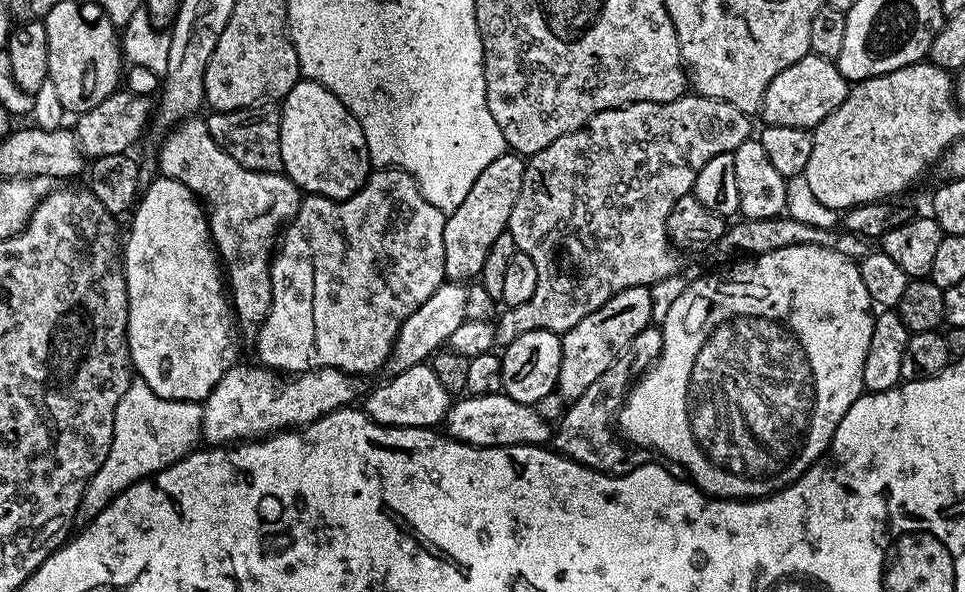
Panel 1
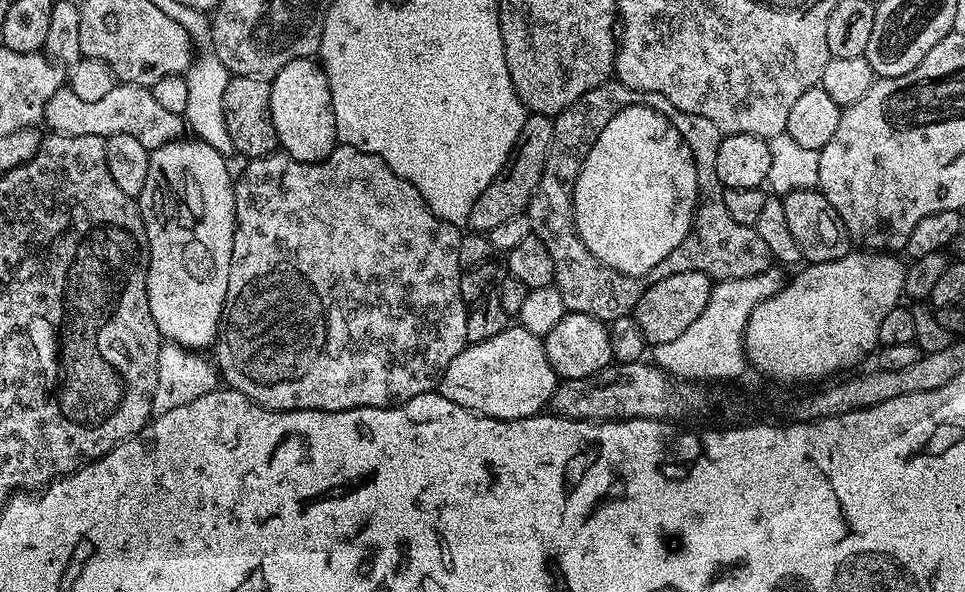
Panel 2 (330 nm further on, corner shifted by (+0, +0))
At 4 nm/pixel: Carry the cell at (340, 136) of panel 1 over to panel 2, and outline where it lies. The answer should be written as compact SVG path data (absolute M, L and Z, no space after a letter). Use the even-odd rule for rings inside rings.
M315 59L295 60L276 75L270 83L270 114L274 118L274 130L279 147L298 162L313 164L325 160L338 146L334 126L334 106L330 98L330 86Z

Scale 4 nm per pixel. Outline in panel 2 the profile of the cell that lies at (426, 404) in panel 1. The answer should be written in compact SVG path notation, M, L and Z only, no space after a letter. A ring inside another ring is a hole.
M509 326L502 334L486 338L486 342L468 344L446 366L440 376L438 391L463 408L480 416L499 420L521 420L543 413L551 405L558 377L546 358L544 341L530 330Z

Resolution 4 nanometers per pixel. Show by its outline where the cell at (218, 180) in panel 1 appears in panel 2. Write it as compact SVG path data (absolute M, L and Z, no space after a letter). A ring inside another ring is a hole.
M117 83L110 94L98 98L98 102L85 102L79 91L71 87L60 88L50 102L46 102L43 123L49 124L53 133L61 136L81 136L94 134L105 138L114 134L134 134L138 142L148 149L157 148L171 140L181 139L186 132L186 121L183 116L170 114L158 102L154 102L151 87L142 84Z

